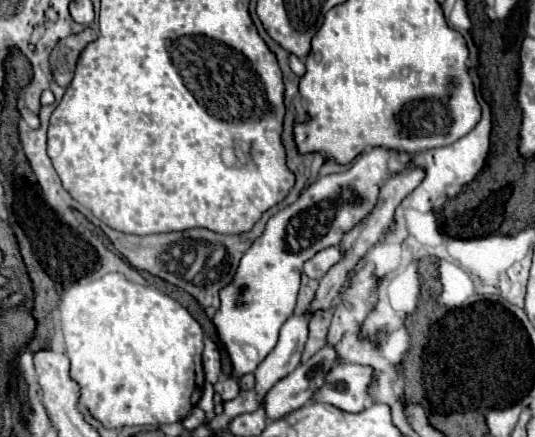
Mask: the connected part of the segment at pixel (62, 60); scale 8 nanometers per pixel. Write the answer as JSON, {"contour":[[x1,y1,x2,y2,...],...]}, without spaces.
{"contour":[[86,28,80,34,68,36,58,42,58,46,52,50,52,56,50,56,52,74,54,74,54,80,58,86,66,88,72,82,74,68,76,68,76,62,78,62,82,50,96,38,98,38,98,34,92,28]]}

